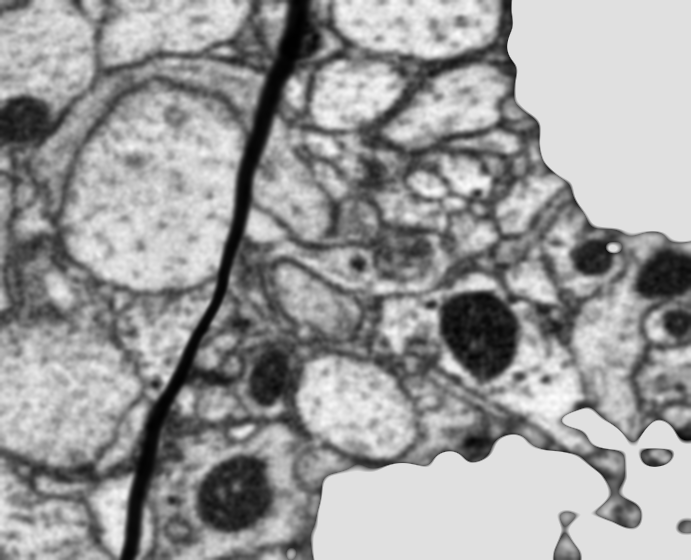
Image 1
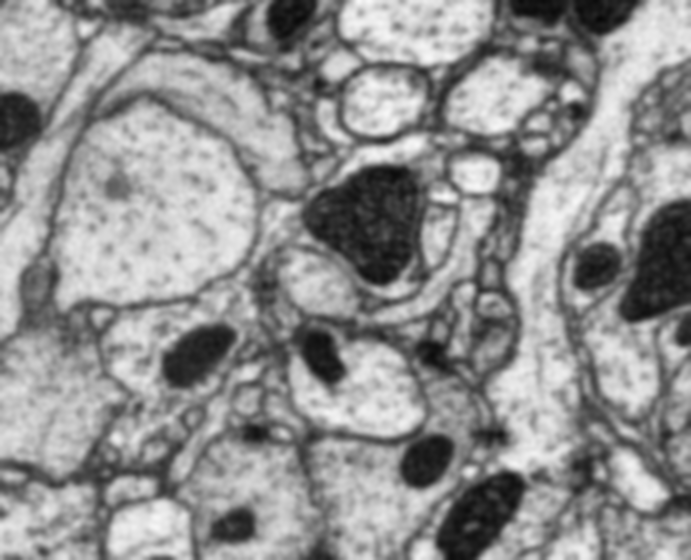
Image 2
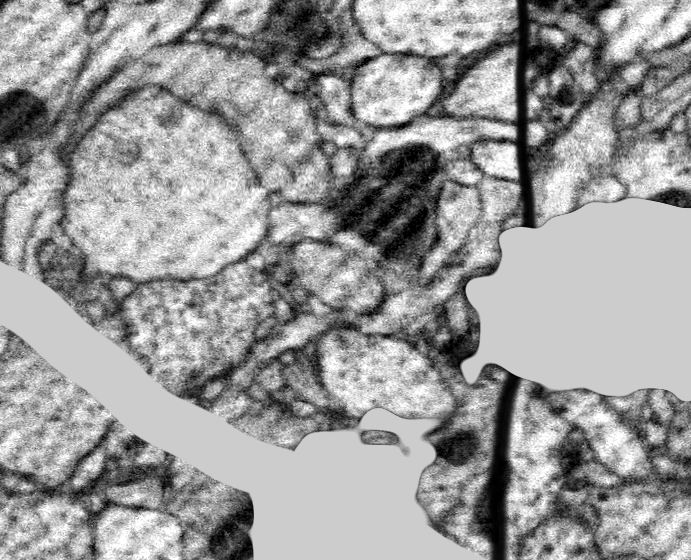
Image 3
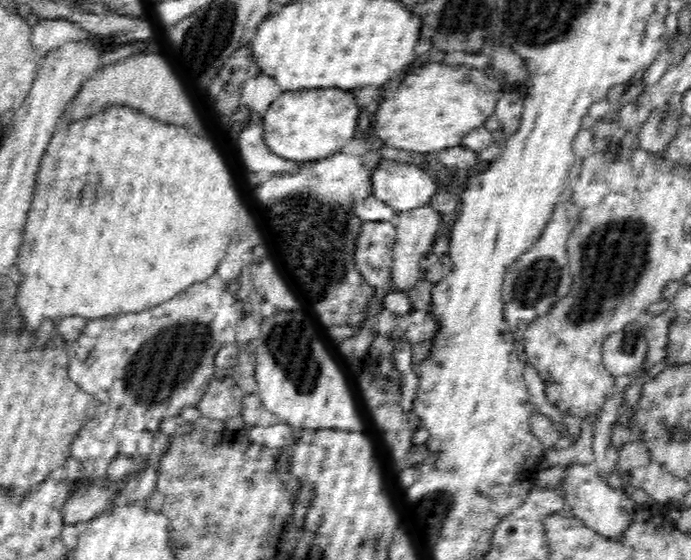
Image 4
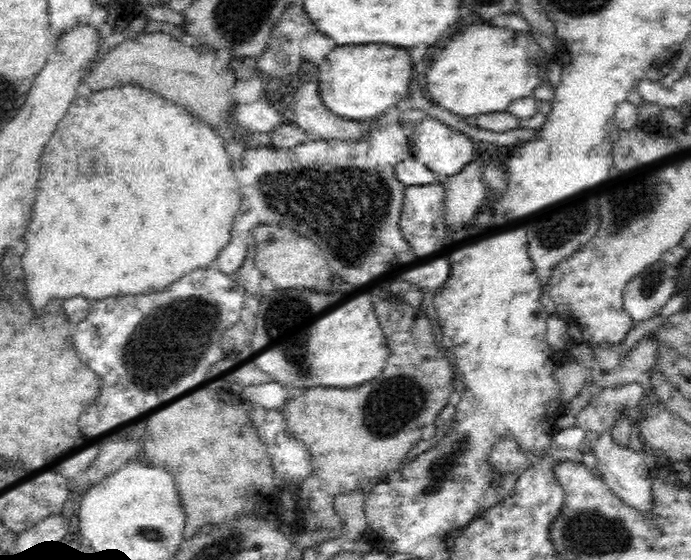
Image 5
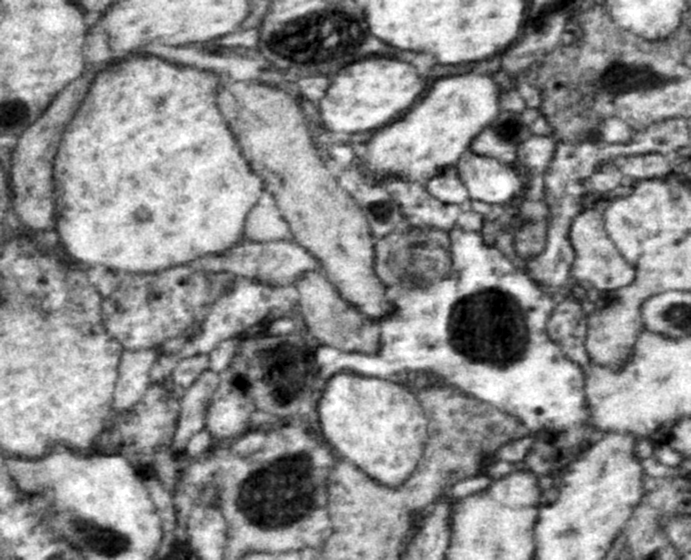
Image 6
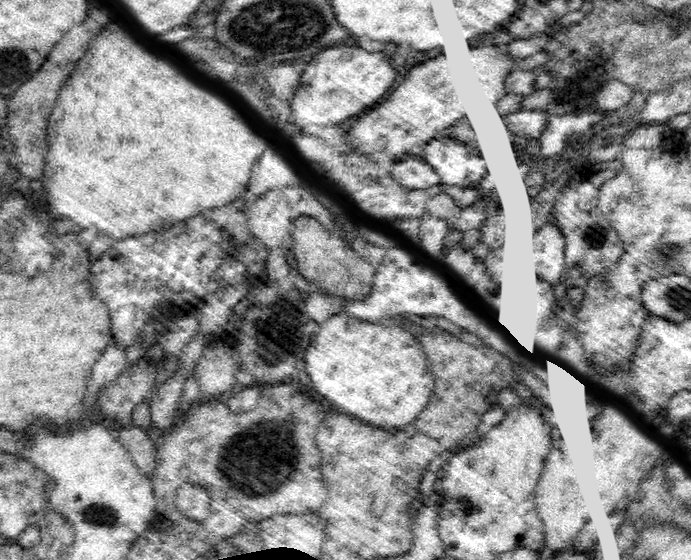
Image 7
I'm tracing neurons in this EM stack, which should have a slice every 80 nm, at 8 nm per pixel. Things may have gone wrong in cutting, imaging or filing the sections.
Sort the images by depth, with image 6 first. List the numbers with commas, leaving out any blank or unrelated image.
6, 7, 1, 3, 2, 4, 5

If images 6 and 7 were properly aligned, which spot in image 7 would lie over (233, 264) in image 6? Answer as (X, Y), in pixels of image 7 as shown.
(238, 210)

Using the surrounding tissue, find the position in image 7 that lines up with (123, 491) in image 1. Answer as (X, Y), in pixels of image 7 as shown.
(86, 454)

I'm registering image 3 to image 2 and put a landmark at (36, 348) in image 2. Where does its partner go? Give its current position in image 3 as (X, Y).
(26, 369)

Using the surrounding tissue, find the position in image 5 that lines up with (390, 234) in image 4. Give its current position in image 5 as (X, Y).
(432, 201)

